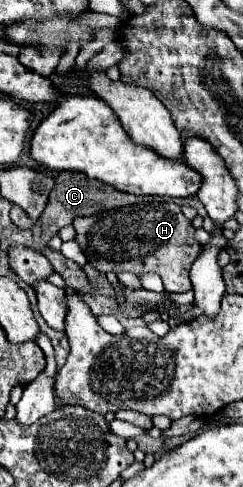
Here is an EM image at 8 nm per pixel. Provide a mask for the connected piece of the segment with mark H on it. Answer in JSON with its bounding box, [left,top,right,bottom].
[72,201,202,293]

